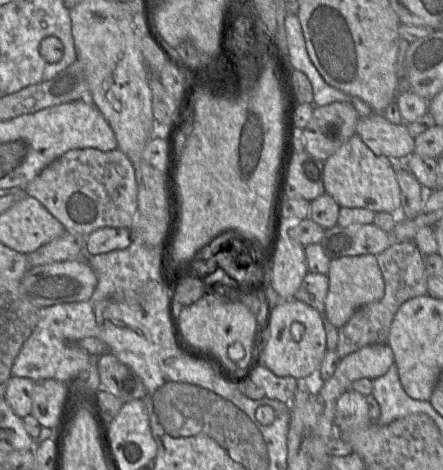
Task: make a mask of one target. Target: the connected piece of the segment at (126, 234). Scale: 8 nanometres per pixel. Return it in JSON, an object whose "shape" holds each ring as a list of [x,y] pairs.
{"shape":[[[103,227],[87,236],[87,249],[92,255],[125,249],[132,243],[132,232],[127,227]]]}

